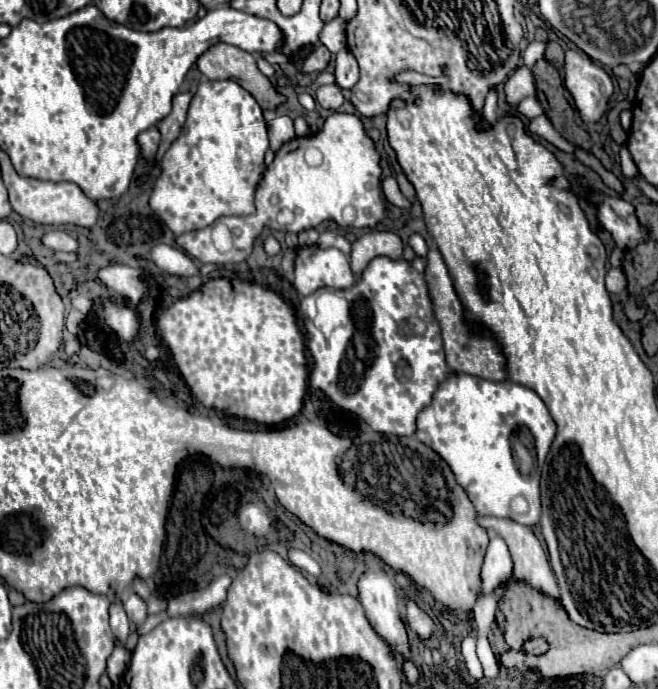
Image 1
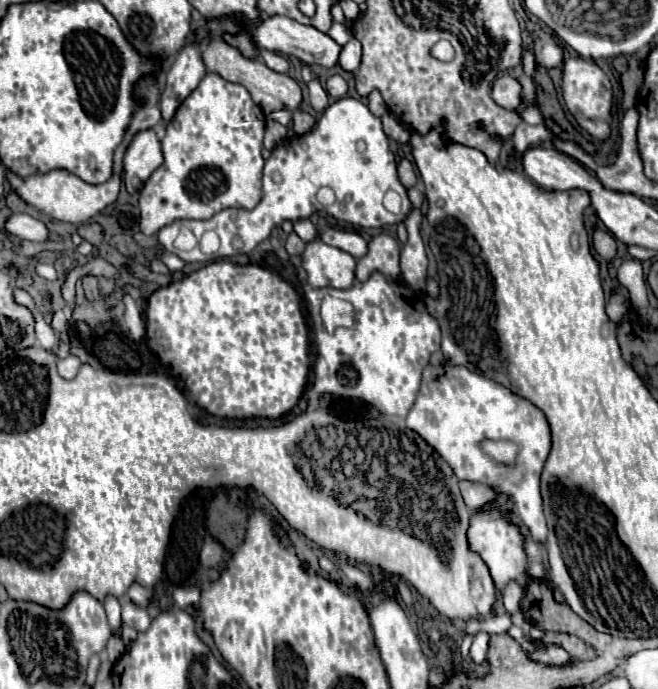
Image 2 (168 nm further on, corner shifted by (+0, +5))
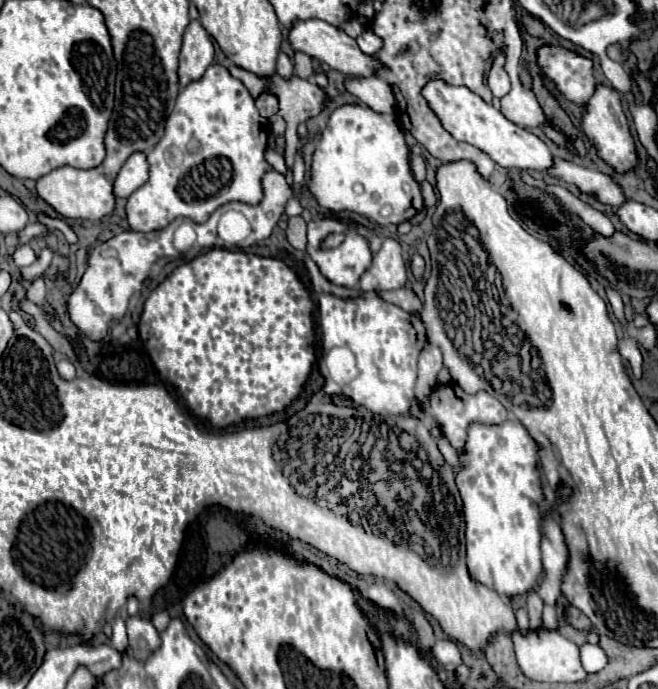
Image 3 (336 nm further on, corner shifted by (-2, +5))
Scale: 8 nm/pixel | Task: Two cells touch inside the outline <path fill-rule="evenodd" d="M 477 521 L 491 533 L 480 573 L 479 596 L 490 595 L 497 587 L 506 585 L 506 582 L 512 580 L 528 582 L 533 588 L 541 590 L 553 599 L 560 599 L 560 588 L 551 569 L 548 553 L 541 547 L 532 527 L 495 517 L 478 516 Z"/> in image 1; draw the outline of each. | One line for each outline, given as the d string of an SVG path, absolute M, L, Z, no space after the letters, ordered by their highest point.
M478 516L477 521L491 534L499 535L499 537L505 540L514 565L512 581L528 582L533 588L541 590L541 592L544 592L553 599L560 599L560 588L553 569L551 569L548 553L541 547L542 545L535 537L532 527L523 526L523 524L518 524L517 522L513 522L513 520L495 517Z
M491 534L482 570L480 573L480 595L490 595L494 590L512 579L513 560L503 538Z

